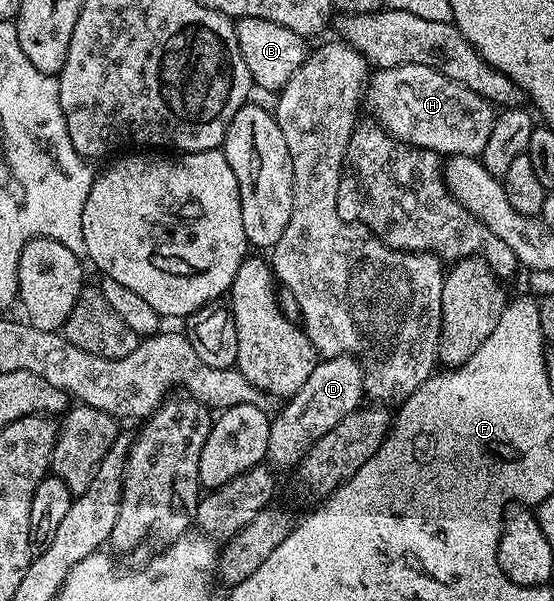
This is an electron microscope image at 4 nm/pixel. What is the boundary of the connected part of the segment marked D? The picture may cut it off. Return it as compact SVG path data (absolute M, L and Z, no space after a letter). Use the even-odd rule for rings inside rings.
M342 354L337 358L316 361L309 380L305 380L299 391L286 399L279 413L271 418L267 458L276 467L298 467L309 448L313 448L313 444L317 444L317 440L321 440L325 432L337 428L337 424L341 424L341 420L345 420L349 412L359 409L364 398L363 368L359 365L359 359Z

